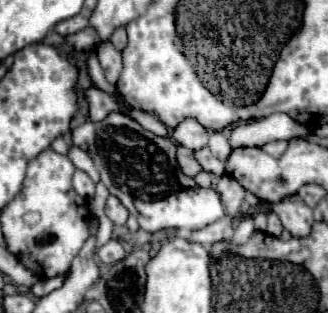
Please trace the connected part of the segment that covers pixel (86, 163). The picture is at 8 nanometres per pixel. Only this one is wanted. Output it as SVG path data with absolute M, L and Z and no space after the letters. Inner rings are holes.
M71 148L69 150L69 158L73 160L73 164L79 168L79 170L83 170L83 172L87 172L89 174L89 178L97 184L99 182L99 172L95 170L95 166L93 166L93 160L85 154L85 152L81 152L81 148Z

